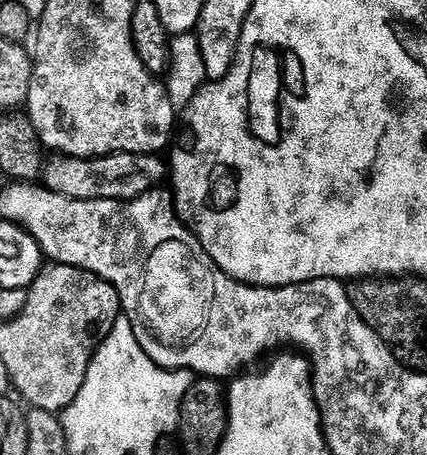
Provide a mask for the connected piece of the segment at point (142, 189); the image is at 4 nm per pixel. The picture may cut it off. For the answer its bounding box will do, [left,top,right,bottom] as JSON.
[43,153,166,201]

